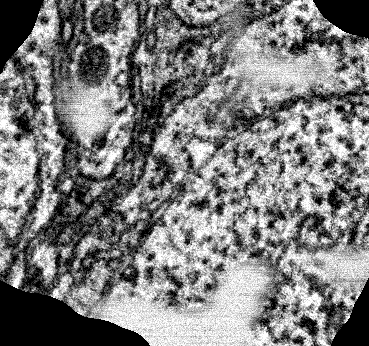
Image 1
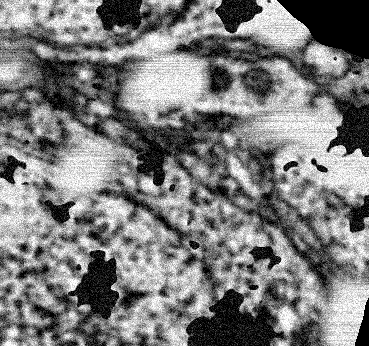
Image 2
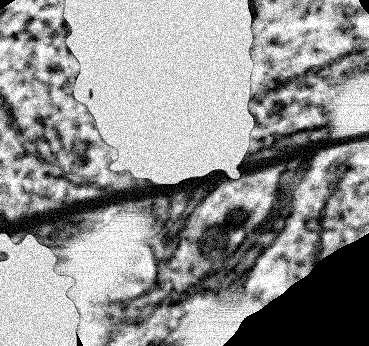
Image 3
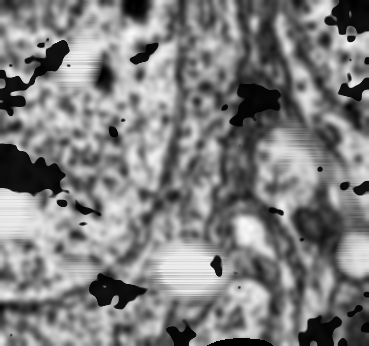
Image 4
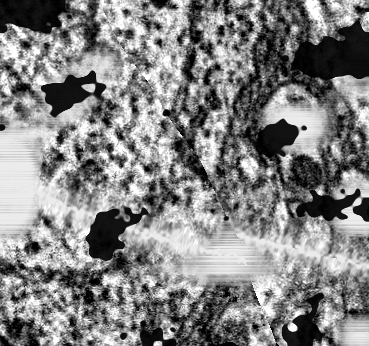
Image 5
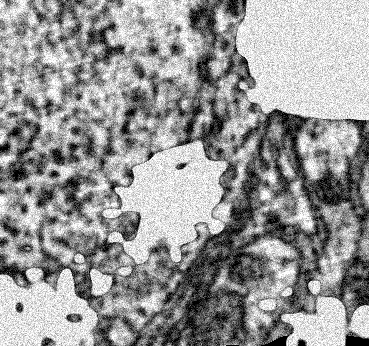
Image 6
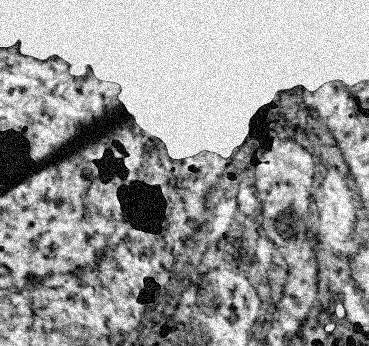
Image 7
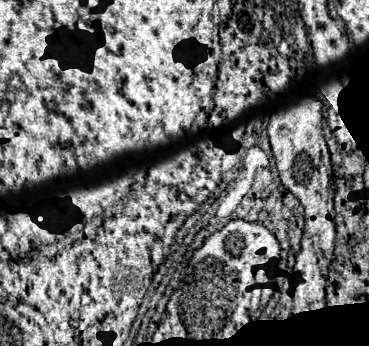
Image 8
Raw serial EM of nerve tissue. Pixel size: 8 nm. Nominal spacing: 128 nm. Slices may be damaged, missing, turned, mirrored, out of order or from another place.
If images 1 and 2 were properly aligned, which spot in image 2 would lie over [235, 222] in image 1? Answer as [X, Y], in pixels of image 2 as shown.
[83, 249]

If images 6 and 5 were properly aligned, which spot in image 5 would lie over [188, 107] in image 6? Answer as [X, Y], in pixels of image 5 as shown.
[182, 72]

